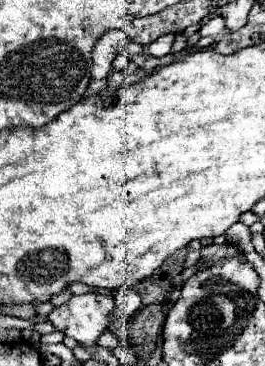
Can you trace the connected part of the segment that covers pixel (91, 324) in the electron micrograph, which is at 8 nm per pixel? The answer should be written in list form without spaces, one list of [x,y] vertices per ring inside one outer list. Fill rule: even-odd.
[[[100,293],[72,295],[60,307],[54,307],[50,321],[62,333],[68,331],[80,345],[94,345],[100,333],[110,325],[110,311],[114,309],[114,297]]]

